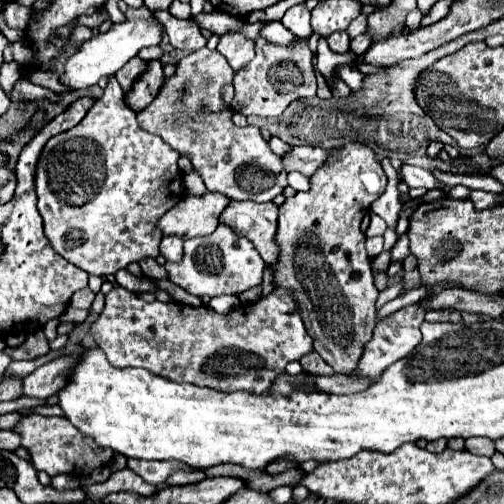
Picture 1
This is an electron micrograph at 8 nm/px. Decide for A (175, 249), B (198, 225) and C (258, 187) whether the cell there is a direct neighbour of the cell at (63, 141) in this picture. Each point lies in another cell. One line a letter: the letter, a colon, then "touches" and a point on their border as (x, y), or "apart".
A: touches (159, 245)
B: touches (165, 213)
C: touches (156, 135)

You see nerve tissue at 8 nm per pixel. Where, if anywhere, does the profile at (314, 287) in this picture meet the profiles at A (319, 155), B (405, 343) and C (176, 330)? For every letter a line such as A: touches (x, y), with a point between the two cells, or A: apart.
A: touches (323, 164)
B: touches (364, 347)
C: touches (299, 313)

